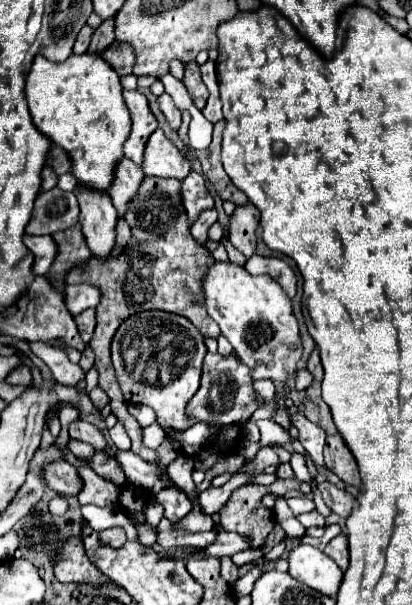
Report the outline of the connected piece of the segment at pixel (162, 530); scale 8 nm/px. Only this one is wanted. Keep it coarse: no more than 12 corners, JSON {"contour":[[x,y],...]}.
{"contour":[[163,517],[157,526],[161,547],[207,547],[217,533],[175,529]]}

